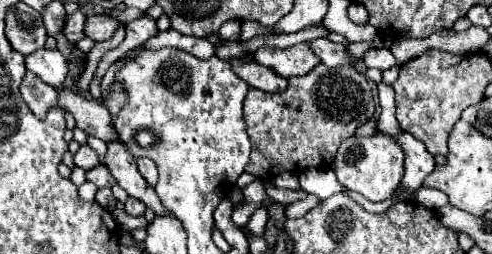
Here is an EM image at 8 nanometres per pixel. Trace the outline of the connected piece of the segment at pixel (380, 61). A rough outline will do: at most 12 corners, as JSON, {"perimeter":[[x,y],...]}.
{"perimeter":[[369,49],[363,53],[367,67],[385,71],[395,65],[389,49]]}

